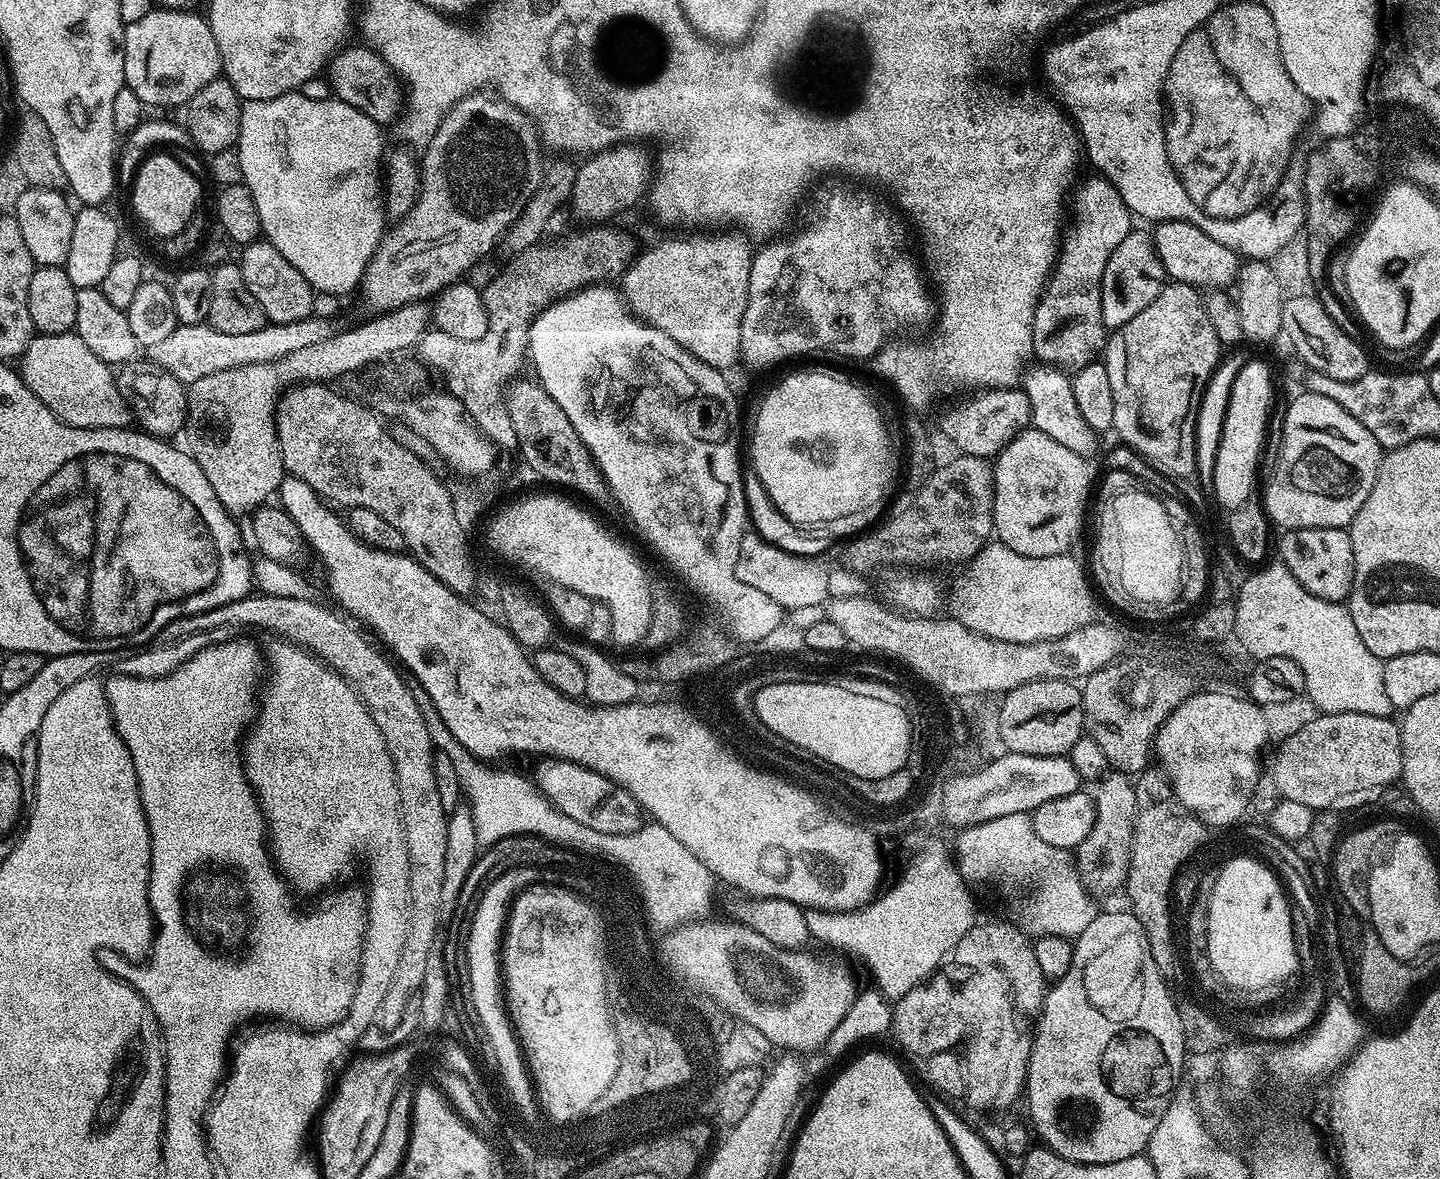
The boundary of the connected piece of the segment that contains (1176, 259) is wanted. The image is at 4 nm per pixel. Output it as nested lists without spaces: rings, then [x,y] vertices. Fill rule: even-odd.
[[[1166,220],[1157,223],[1155,228],[1156,253],[1169,281],[1197,290],[1224,290],[1237,283],[1241,257],[1222,246],[1222,242],[1214,242],[1210,234],[1185,220]]]

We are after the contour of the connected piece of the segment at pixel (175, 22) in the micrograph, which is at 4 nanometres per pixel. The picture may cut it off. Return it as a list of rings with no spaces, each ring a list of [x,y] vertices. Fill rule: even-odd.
[[[153,7],[146,18],[139,22],[130,22],[124,26],[124,82],[126,87],[134,90],[145,106],[152,104],[156,108],[172,108],[182,106],[206,82],[214,82],[221,75],[220,51],[218,42],[214,42],[214,34],[207,19],[200,16],[196,10],[181,10],[178,8]]]

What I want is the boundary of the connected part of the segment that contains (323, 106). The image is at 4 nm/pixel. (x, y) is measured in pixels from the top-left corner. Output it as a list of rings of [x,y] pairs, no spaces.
[[[297,90],[278,98],[241,103],[238,153],[243,183],[250,194],[254,194],[260,231],[276,247],[278,254],[282,254],[316,292],[344,298],[347,292],[355,293],[359,289],[366,266],[372,261],[386,231],[382,187],[382,161],[386,151],[380,137],[382,128],[366,118],[362,110],[354,110],[354,106],[346,102],[335,98],[315,100],[304,94]]]

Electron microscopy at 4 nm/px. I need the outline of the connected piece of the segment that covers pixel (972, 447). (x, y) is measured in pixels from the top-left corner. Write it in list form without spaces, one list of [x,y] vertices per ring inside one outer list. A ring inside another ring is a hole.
[[[1019,387],[995,388],[977,396],[980,396],[977,400],[957,410],[952,420],[952,440],[963,455],[995,458],[1015,436],[1025,432],[1031,425],[1030,398]]]

